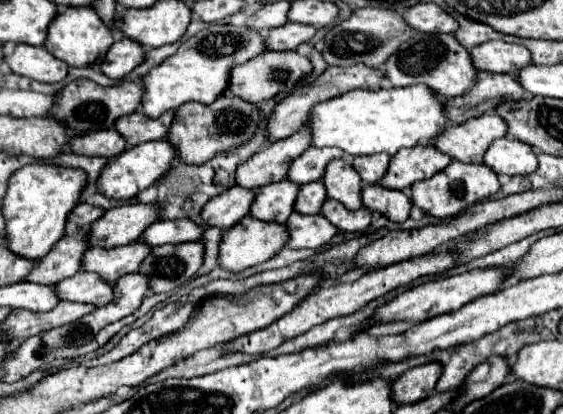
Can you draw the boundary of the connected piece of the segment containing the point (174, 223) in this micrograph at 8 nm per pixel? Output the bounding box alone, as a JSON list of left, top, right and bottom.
[140,220,204,248]

